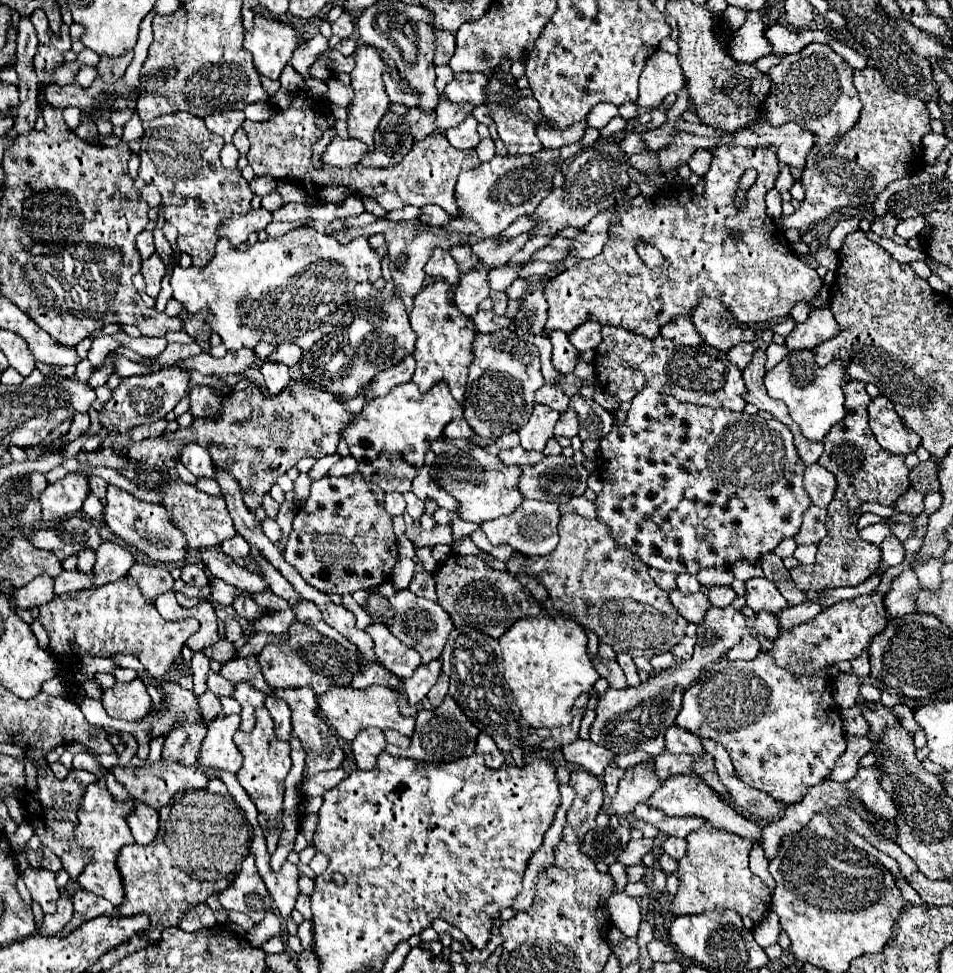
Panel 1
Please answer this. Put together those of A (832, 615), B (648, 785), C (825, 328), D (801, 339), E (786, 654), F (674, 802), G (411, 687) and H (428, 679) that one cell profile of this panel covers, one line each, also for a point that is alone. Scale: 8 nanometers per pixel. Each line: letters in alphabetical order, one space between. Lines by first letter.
A E
B
C D
F
G H

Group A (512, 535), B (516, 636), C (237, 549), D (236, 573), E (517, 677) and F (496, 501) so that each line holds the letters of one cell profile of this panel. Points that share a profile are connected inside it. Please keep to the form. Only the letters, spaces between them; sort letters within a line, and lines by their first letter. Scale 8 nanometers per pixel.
A
B E
C
D
F

